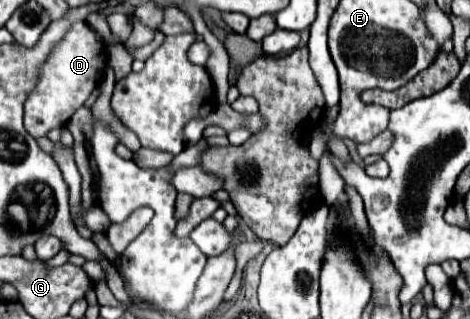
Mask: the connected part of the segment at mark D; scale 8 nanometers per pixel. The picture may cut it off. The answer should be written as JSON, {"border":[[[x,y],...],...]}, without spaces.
{"border":[[[85,21],[75,23],[71,27],[71,33],[67,33],[67,37],[55,47],[55,53],[51,53],[49,61],[43,65],[41,79],[25,103],[25,129],[29,131],[29,135],[37,139],[45,137],[51,129],[63,127],[71,119],[71,115],[89,99],[93,87],[99,85],[105,65],[105,45],[97,43],[95,33],[89,29],[89,25],[85,25]]]}

